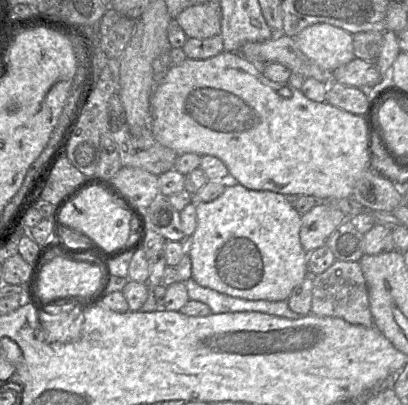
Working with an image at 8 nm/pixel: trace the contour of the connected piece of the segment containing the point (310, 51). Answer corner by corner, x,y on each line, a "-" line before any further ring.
331,24
308,26
294,39
298,48
312,62
330,72
355,58
353,35

